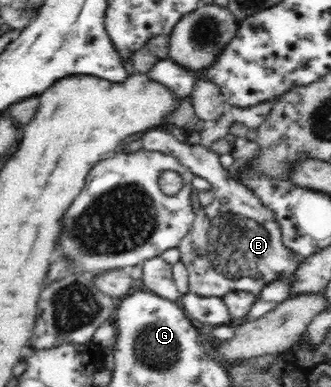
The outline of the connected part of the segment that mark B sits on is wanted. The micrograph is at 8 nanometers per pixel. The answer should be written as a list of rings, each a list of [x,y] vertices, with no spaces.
[[[165,128],[151,129],[135,138],[141,139],[143,149],[176,157],[180,164],[190,169],[195,176],[205,178],[213,190],[213,202],[197,209],[197,221],[187,230],[186,236],[179,241],[177,247],[179,261],[188,271],[189,292],[203,297],[223,297],[224,294],[231,293],[231,290],[258,294],[268,283],[295,273],[302,258],[285,247],[279,224],[276,223],[273,213],[260,203],[260,199],[246,185],[221,166],[220,155],[200,143],[188,144],[180,135],[170,133]]]

